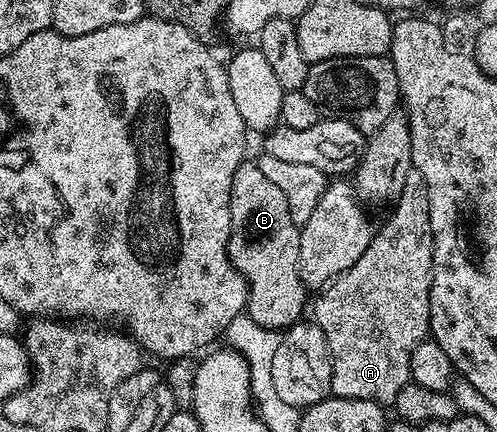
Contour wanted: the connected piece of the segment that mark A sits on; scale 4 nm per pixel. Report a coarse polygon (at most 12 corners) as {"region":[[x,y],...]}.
{"region":[[429,187],[320,292],[332,394],[396,404],[429,335]]}

